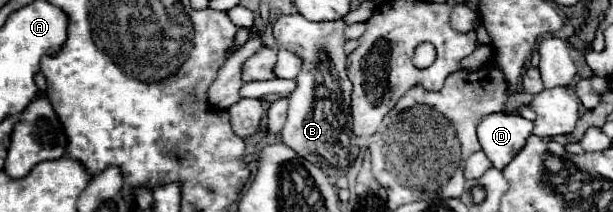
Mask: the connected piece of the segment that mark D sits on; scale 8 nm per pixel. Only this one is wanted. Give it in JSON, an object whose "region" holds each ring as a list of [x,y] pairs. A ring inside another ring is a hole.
{"region":[[[491,113],[477,125],[481,149],[497,169],[505,169],[511,163],[529,135],[533,135],[533,123],[521,115]]]}

